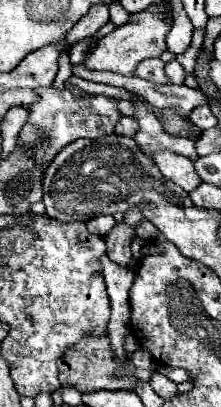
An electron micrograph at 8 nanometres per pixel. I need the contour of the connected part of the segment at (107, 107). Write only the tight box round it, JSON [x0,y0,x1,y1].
[18,86,122,168]

